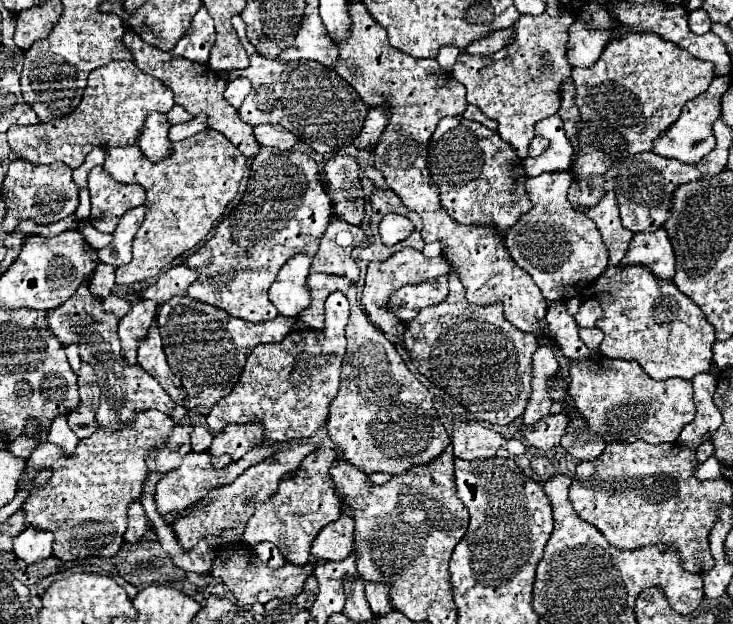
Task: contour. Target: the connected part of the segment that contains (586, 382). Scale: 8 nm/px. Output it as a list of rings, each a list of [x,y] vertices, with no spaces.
[[[602,354],[570,364],[568,392],[590,430],[600,434],[606,442],[676,442],[680,430],[692,422],[696,414],[690,380],[668,378],[656,382],[636,360],[612,360]]]

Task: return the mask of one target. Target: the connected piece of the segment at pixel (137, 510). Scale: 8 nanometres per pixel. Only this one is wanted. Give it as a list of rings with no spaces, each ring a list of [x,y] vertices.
[[[134,502],[128,508],[128,528],[124,534],[126,542],[138,542],[146,532],[148,532],[148,518],[144,514],[144,508],[140,502]]]

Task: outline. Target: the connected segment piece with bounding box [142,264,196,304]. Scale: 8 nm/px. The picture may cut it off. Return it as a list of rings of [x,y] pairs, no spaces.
[[[178,264],[178,266],[170,266],[168,270],[164,270],[160,274],[160,278],[156,280],[156,284],[152,284],[150,288],[146,288],[142,292],[142,298],[154,300],[158,304],[164,304],[168,298],[176,296],[176,294],[186,294],[188,286],[196,280],[196,270],[186,266],[186,264]]]

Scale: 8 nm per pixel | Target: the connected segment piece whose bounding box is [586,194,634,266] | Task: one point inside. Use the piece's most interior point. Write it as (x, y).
(617, 239)

